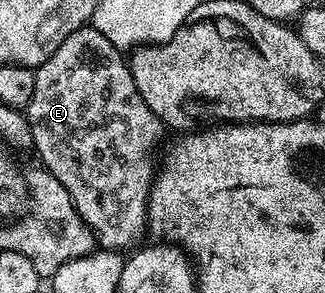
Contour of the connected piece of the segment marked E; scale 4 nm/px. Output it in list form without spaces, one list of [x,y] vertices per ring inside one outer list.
[[[93,25],[80,26],[78,30],[71,32],[71,36],[67,36],[67,40],[63,40],[63,44],[59,44],[59,48],[55,48],[53,55],[45,63],[36,67],[35,92],[31,95],[29,105],[25,107],[23,113],[29,121],[28,137],[33,138],[33,146],[37,149],[38,156],[41,157],[38,158],[40,165],[50,170],[55,176],[55,180],[59,180],[59,184],[63,184],[63,188],[67,188],[67,196],[71,196],[82,222],[92,232],[96,245],[102,250],[118,252],[125,252],[136,247],[142,241],[140,238],[144,236],[145,230],[147,231],[149,198],[155,183],[153,157],[157,154],[157,145],[161,142],[163,127],[155,116],[155,112],[151,112],[151,108],[147,108],[143,96],[139,96],[139,88],[135,88],[135,80],[129,71],[126,55],[118,50],[115,44],[111,44],[111,40],[107,40],[107,36],[103,36],[103,32],[96,30]]]

